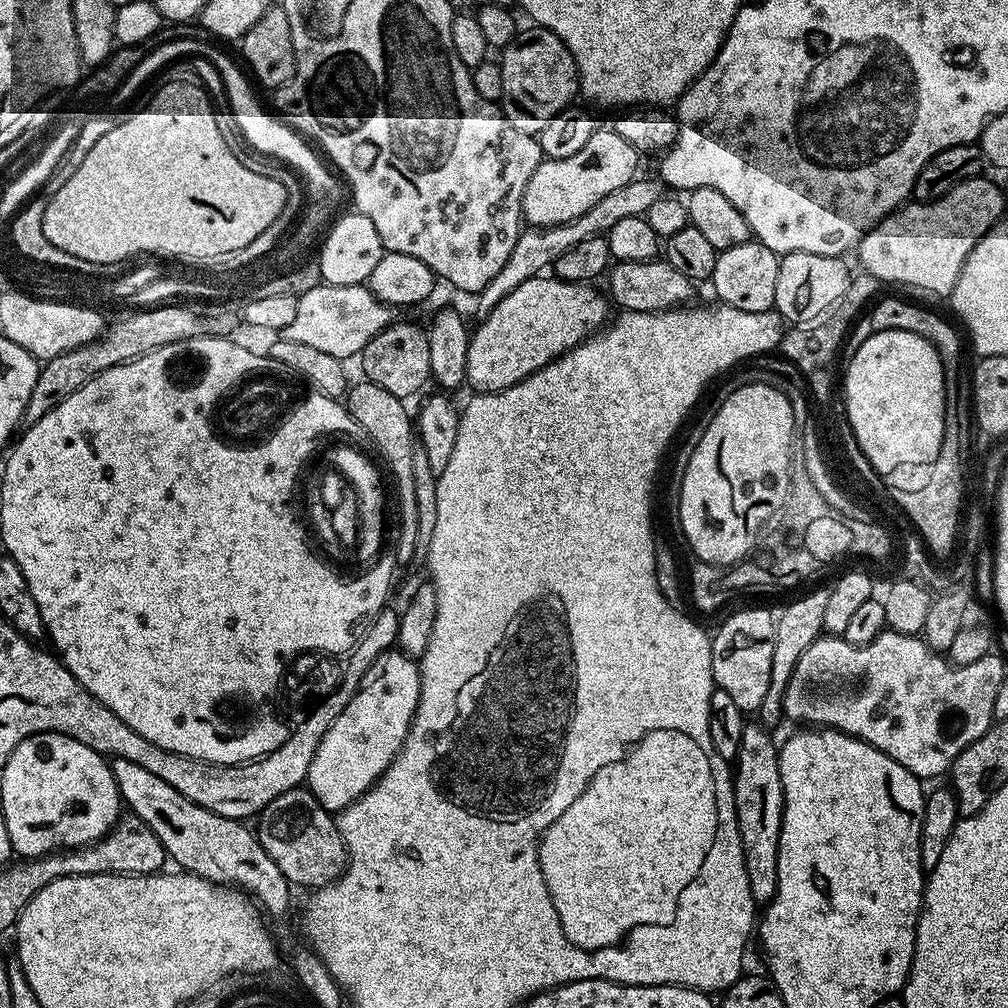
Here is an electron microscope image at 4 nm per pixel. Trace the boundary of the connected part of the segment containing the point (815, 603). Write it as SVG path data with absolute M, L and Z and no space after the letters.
M816 588L797 600L792 600L780 616L775 617L776 629L774 630L774 662L770 662L770 690L766 690L766 698L762 698L762 706L758 709L758 720L761 725L773 726L784 716L784 695L786 686L790 682L790 674L794 674L794 666L798 666L798 658L810 650L810 646L820 639L824 632L824 619L826 618L826 602L829 589Z

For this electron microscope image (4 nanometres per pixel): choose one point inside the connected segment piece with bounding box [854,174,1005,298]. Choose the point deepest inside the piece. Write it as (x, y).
(924, 244)

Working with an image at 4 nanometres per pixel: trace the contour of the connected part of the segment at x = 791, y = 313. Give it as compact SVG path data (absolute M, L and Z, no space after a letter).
M786 252L780 256L778 287L774 290L774 308L789 325L806 322L814 314L822 314L846 290L850 279L847 259L826 254Z

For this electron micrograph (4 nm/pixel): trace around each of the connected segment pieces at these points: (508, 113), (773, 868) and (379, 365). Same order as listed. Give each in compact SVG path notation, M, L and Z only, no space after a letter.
M528 26L528 29L517 31L516 37L510 41L508 47L503 49L498 63L502 70L502 111L504 117L512 123L516 129L522 130L522 134L536 136L562 109L569 107L572 100L578 96L578 73L576 63L570 54L570 50L550 30L539 26Z
M745 723L732 777L736 821L740 827L740 841L744 847L746 878L750 882L752 899L760 906L767 905L778 890L778 846L784 817L780 753L777 741L772 741L772 736L768 732L771 731L759 723Z
M393 322L386 330L378 333L368 343L358 357L358 363L364 373L363 379L374 382L374 386L382 386L382 390L390 390L390 394L401 398L409 398L424 383L429 383L430 342L427 331L416 324L400 324Z

